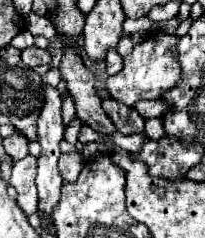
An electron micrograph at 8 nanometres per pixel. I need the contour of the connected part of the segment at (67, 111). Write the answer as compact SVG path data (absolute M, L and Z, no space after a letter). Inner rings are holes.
M66 94L62 100L64 100L64 102L62 102L62 120L64 120L64 126L70 126L74 114L76 114L76 110L74 110L74 100L70 98L70 94Z

